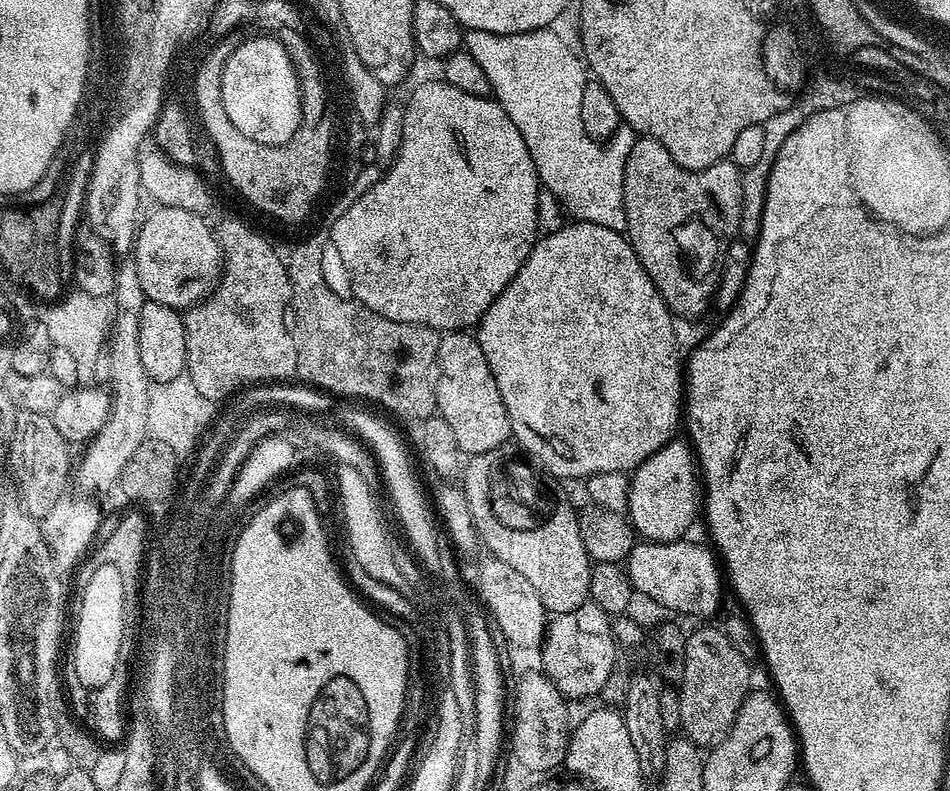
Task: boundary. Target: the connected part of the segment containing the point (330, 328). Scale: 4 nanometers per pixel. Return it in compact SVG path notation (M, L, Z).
M312 236L309 240L304 240L300 245L297 246L296 249L293 250L289 256L286 256L286 263L288 266L288 277L290 278L290 286L292 287L292 302L290 305L290 331L296 341L296 376L299 377L305 385L315 386L317 389L333 392L335 389L339 389L342 392L354 392L354 393L363 393L365 396L370 396L373 398L374 402L382 402L386 407L389 413L394 414L397 412L400 416L409 416L410 419L416 420L415 422L423 422L428 419L429 416L433 415L436 412L436 383L438 382L438 346L440 345L441 333L437 332L434 328L427 328L426 326L422 326L421 324L407 324L406 322L394 322L390 318L382 318L377 312L372 312L369 308L364 307L363 304L357 304L355 299L349 298L347 295L339 296L338 293L335 292L334 289L328 288L328 284L324 281L324 244L326 248L326 240L324 240L320 236Z

